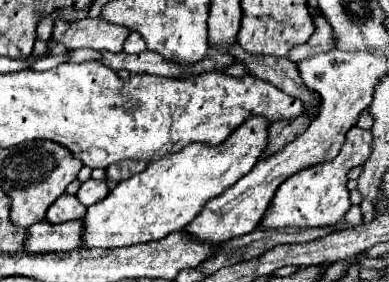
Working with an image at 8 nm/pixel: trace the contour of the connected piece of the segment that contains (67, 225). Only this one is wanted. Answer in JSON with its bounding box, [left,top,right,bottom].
[24,220,82,254]

